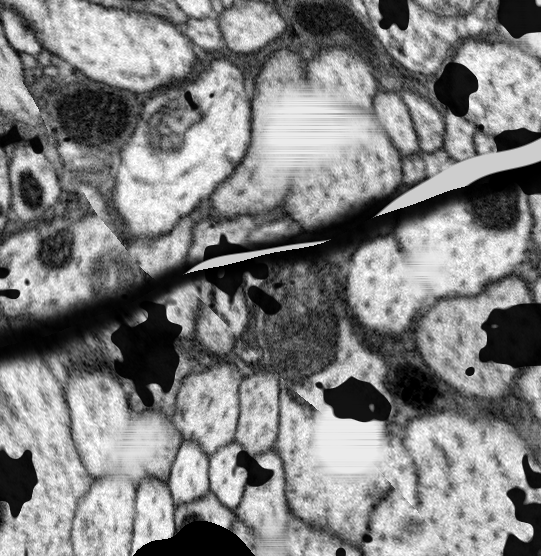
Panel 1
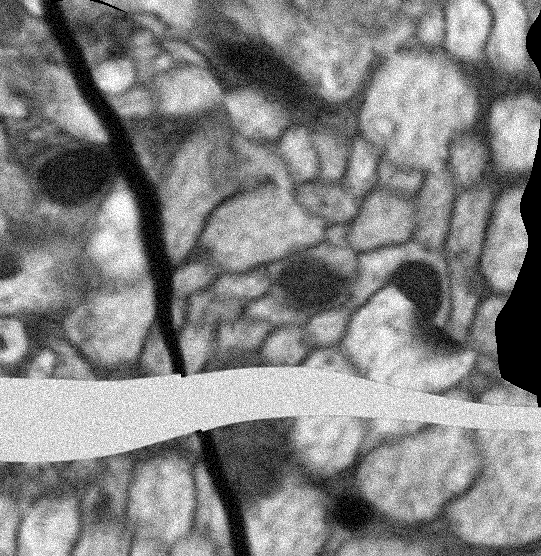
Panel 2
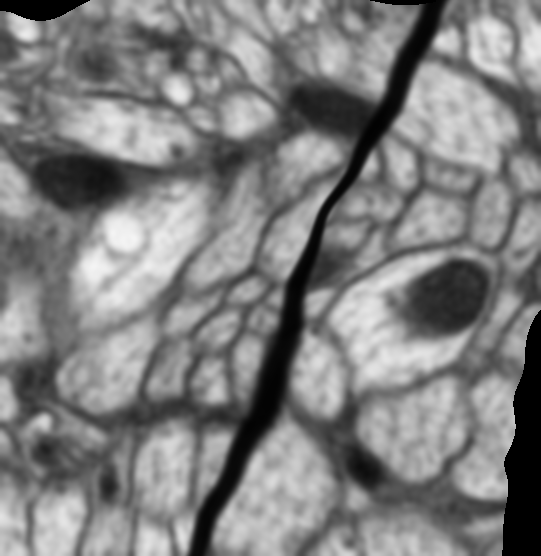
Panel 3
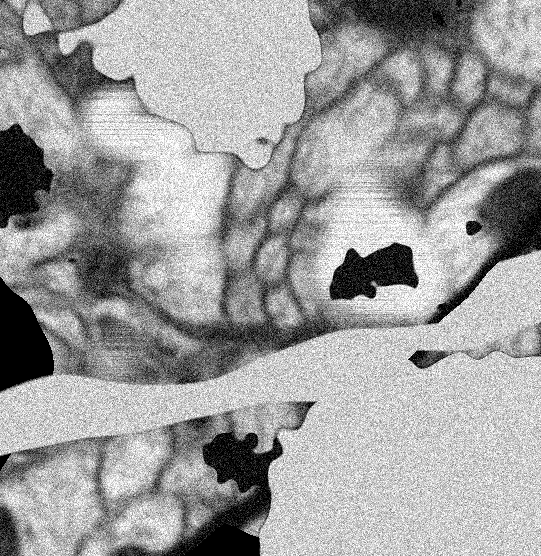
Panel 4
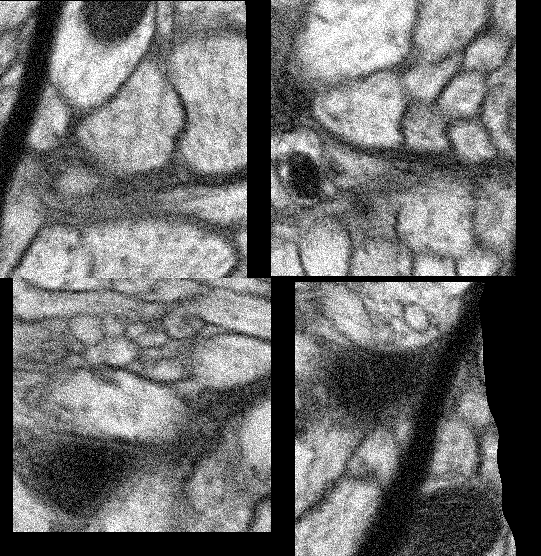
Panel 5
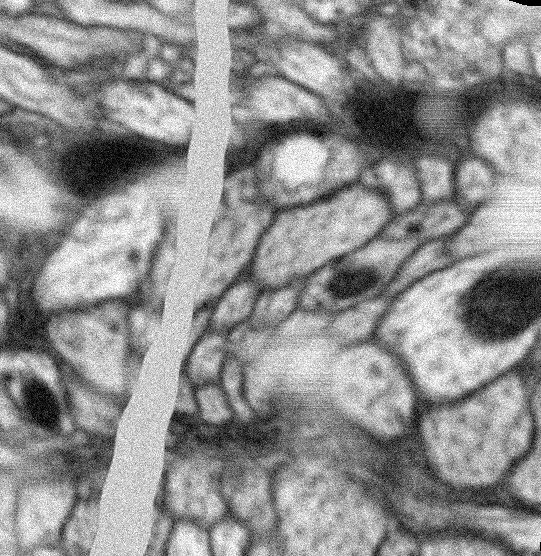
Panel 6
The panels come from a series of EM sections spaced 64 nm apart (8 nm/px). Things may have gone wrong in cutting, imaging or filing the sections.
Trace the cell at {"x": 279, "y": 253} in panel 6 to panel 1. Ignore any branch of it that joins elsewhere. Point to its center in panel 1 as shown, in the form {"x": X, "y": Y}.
{"x": 351, "y": 171}

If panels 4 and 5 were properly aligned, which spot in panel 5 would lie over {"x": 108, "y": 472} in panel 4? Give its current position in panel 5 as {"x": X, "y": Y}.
{"x": 307, "y": 256}

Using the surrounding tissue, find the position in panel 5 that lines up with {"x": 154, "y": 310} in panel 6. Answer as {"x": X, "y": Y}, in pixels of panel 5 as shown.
{"x": 423, "y": 72}

